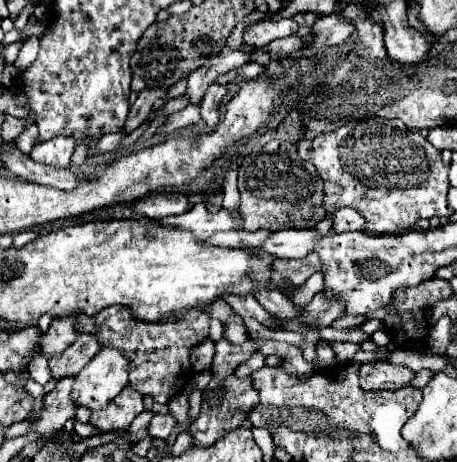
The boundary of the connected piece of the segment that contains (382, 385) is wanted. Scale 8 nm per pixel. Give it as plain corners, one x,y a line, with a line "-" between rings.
369,362
359,368
359,382
365,390
399,390
411,386
415,372
405,366
391,366
387,362

